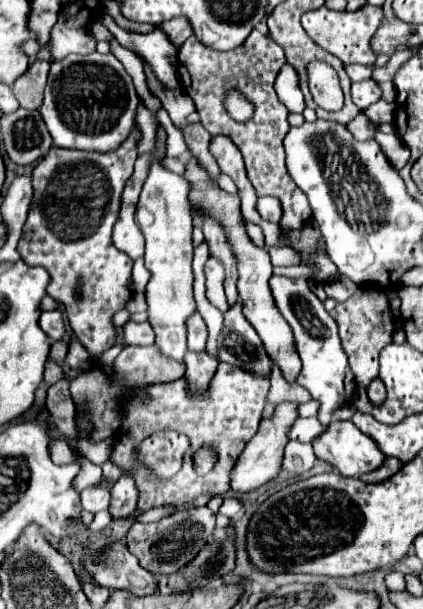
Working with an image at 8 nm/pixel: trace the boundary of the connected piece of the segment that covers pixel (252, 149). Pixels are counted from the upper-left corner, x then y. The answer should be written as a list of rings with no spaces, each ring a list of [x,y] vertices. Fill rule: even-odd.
[[[252,30],[248,40],[230,52],[216,52],[204,46],[202,42],[198,42],[196,36],[190,36],[184,42],[184,46],[178,50],[178,76],[180,76],[182,88],[196,104],[200,122],[212,136],[222,134],[232,138],[232,142],[238,146],[238,150],[244,156],[248,180],[254,186],[256,194],[274,196],[280,200],[282,204],[282,220],[278,222],[280,230],[292,232],[302,228],[306,222],[310,222],[312,212],[304,192],[296,188],[294,180],[290,180],[290,174],[284,164],[282,140],[290,130],[290,126],[286,122],[286,116],[288,116],[286,106],[280,104],[274,92],[274,80],[284,64],[286,64],[284,50],[268,36],[260,34],[258,30]],[[226,88],[242,90],[256,106],[254,120],[250,120],[250,124],[234,124],[234,120],[226,116],[226,110],[222,108],[222,92],[226,92]]]

